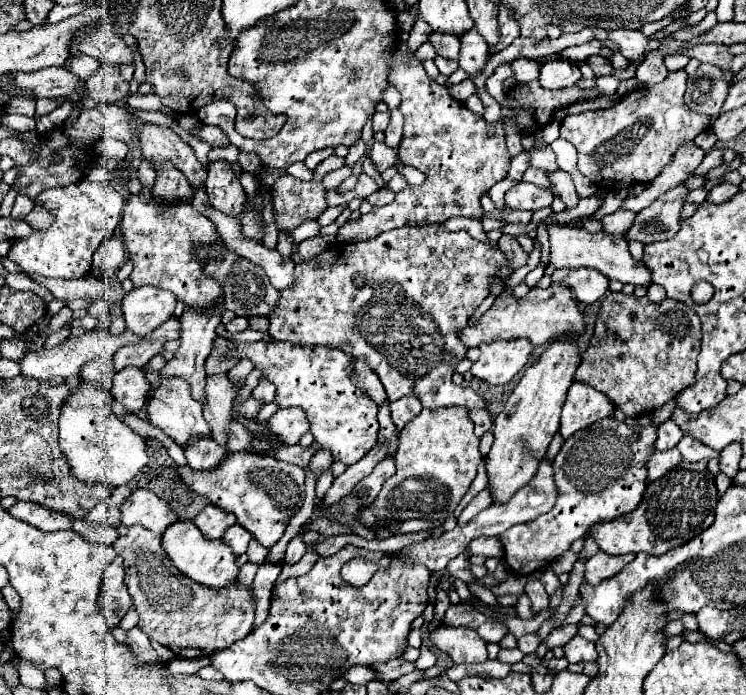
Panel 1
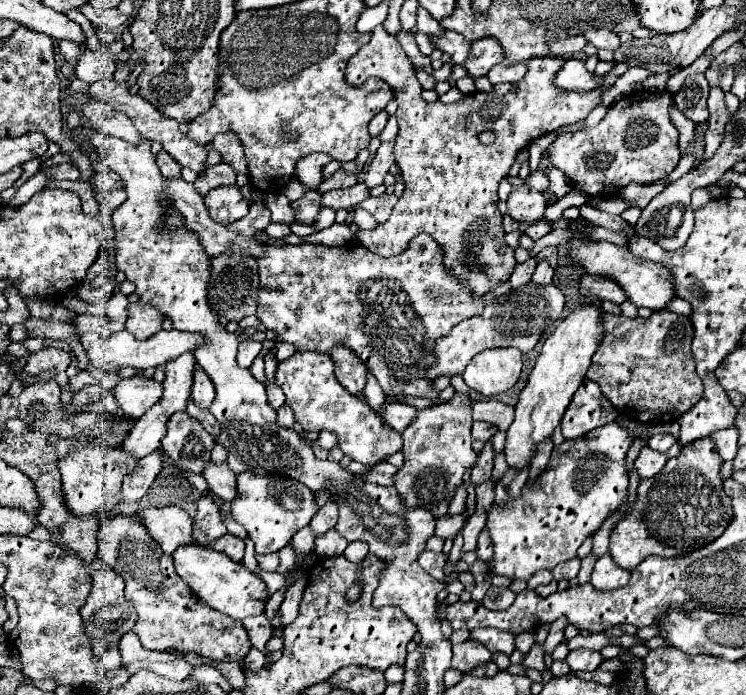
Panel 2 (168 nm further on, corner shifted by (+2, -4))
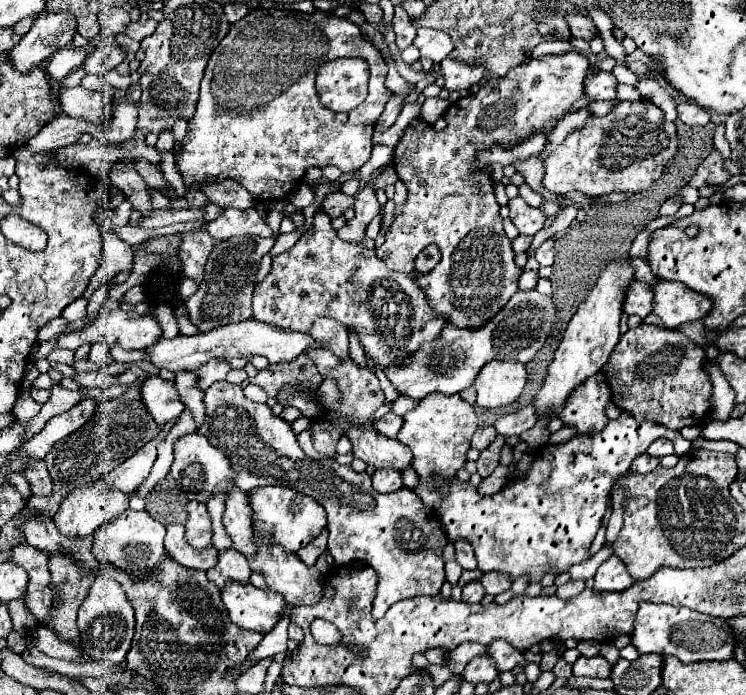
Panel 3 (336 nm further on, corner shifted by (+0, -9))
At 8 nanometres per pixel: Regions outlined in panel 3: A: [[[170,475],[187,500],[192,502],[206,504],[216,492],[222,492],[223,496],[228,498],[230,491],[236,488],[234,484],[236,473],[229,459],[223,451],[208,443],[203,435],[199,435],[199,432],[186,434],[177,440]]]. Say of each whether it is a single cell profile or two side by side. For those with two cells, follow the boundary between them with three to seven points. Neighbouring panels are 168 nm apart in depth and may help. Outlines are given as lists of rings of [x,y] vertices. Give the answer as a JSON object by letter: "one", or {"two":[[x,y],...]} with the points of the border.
{"A":"one"}

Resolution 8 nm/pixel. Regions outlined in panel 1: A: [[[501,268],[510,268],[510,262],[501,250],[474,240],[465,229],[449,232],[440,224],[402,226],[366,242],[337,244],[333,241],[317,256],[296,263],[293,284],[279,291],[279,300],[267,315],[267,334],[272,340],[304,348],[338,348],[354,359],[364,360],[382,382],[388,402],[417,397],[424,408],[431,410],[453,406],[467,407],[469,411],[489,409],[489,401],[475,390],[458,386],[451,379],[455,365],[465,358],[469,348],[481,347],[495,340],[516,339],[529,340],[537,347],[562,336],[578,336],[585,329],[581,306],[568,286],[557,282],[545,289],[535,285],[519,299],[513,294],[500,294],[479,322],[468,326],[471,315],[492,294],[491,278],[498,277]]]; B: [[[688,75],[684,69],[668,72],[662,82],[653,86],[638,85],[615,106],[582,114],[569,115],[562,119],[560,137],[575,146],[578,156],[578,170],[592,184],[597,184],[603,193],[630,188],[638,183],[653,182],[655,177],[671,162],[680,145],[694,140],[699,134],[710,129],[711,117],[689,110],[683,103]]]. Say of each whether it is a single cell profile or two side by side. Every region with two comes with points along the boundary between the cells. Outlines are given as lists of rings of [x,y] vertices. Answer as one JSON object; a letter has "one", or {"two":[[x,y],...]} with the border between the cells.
{"A":{"two":[[467,325],[458,332],[459,339],[467,349]]},"B":"one"}

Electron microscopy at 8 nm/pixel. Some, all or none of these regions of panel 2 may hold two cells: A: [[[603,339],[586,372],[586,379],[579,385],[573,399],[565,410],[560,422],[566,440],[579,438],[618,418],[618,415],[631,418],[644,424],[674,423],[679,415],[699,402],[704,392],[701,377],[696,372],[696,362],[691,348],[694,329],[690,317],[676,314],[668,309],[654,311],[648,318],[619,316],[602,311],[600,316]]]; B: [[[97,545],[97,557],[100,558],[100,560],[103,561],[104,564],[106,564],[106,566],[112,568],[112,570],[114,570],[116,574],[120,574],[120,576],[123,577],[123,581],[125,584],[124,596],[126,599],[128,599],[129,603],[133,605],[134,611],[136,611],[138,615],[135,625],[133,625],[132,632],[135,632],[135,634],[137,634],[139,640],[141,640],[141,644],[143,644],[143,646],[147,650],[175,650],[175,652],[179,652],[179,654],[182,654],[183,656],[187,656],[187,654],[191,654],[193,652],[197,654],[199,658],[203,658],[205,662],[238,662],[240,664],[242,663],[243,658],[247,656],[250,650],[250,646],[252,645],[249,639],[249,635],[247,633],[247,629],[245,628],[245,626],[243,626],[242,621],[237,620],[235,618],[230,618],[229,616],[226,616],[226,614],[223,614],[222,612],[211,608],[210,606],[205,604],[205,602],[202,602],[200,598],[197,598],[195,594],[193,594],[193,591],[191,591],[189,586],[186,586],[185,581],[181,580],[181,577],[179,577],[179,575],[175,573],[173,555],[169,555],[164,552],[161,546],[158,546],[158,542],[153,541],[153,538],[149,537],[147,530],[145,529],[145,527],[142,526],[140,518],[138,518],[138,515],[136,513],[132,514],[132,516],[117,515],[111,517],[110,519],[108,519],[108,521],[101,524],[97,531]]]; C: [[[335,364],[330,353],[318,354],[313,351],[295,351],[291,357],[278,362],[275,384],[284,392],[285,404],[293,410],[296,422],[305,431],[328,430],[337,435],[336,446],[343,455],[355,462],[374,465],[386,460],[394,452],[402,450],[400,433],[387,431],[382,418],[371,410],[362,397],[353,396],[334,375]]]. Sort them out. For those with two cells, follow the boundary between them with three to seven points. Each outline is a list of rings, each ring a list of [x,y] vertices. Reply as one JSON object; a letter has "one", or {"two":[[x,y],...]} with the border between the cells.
{"A":{"two":[[586,379],[592,380],[598,386],[618,414]]},"B":"one","C":"one"}

